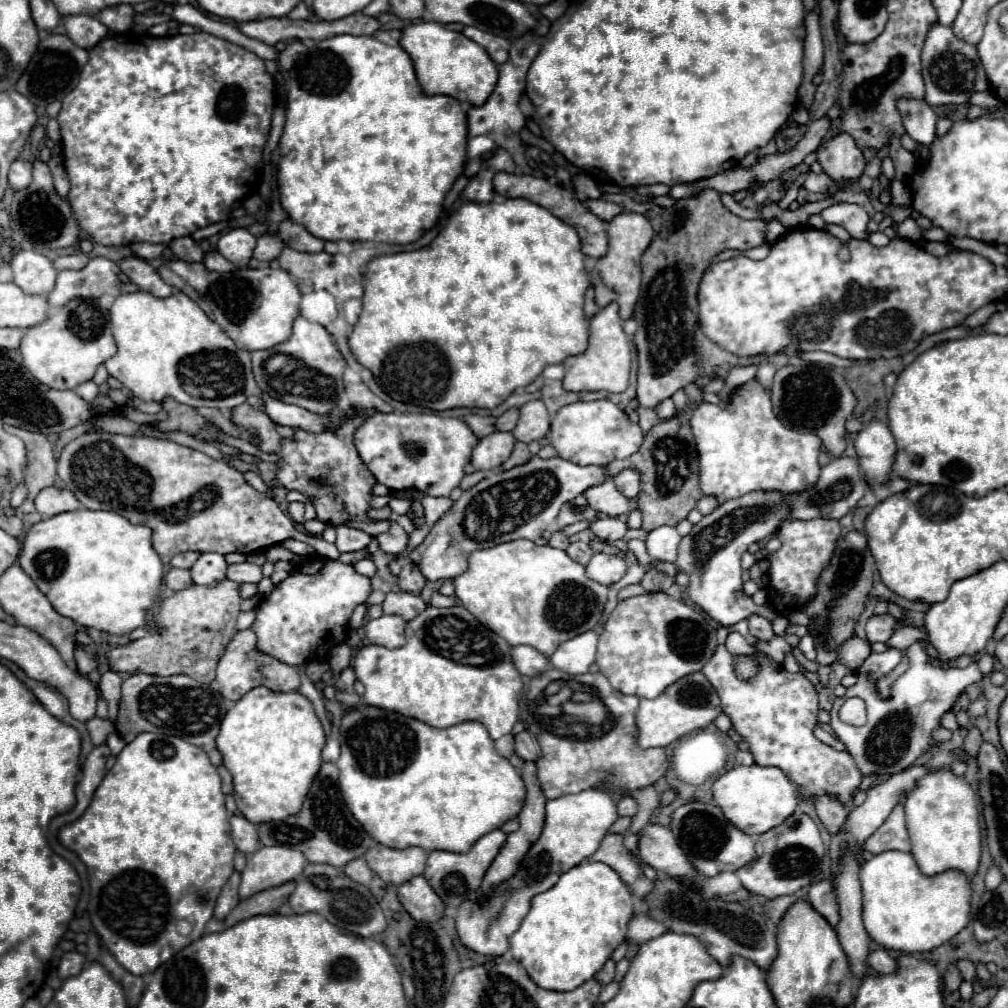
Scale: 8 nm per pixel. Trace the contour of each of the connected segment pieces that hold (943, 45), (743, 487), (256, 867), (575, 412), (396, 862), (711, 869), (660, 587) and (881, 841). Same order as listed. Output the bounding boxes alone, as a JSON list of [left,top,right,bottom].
[[922,24,990,106],[690,380,822,504],[240,846,304,900],[550,400,644,466],[364,844,426,884],[670,802,754,876],[640,570,674,592],[864,806,910,854]]

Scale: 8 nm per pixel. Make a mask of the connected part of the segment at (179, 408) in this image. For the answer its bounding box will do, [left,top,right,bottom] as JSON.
[158,400,212,440]

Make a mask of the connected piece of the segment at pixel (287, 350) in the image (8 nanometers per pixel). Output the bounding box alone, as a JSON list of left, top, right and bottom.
[252,316,346,414]

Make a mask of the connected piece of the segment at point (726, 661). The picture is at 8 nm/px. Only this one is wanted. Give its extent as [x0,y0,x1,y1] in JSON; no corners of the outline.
[702,644,862,804]

